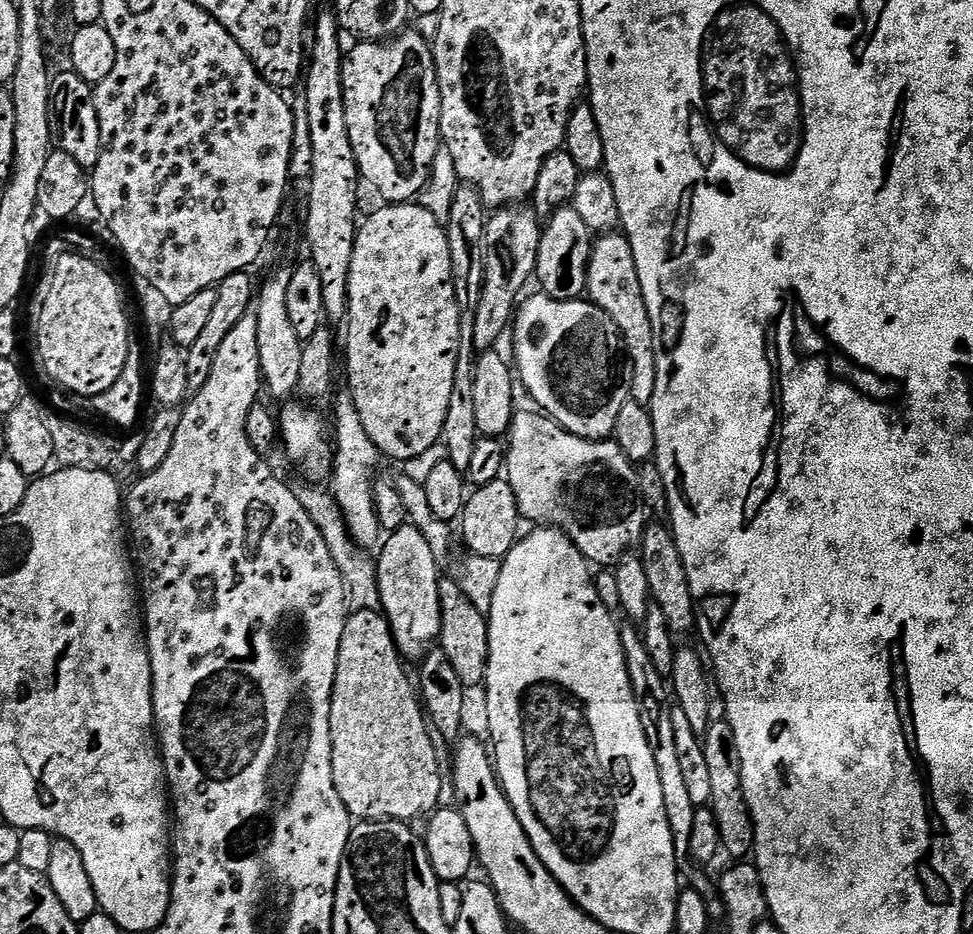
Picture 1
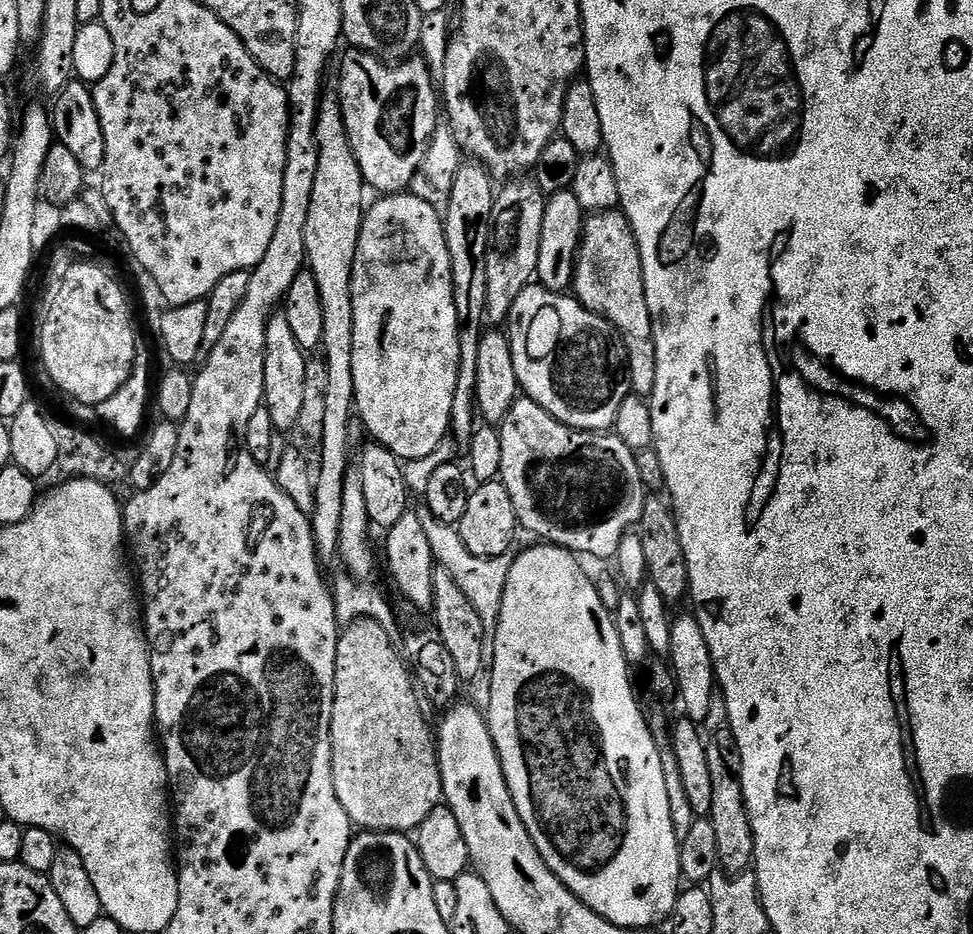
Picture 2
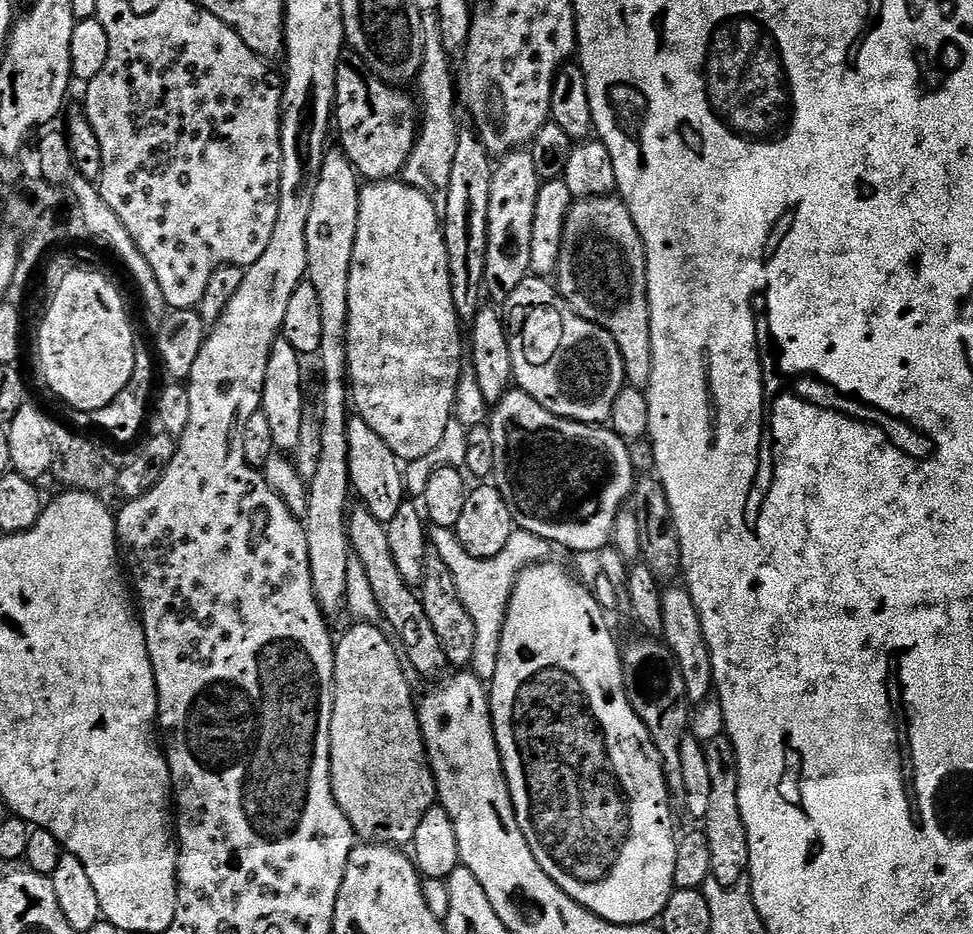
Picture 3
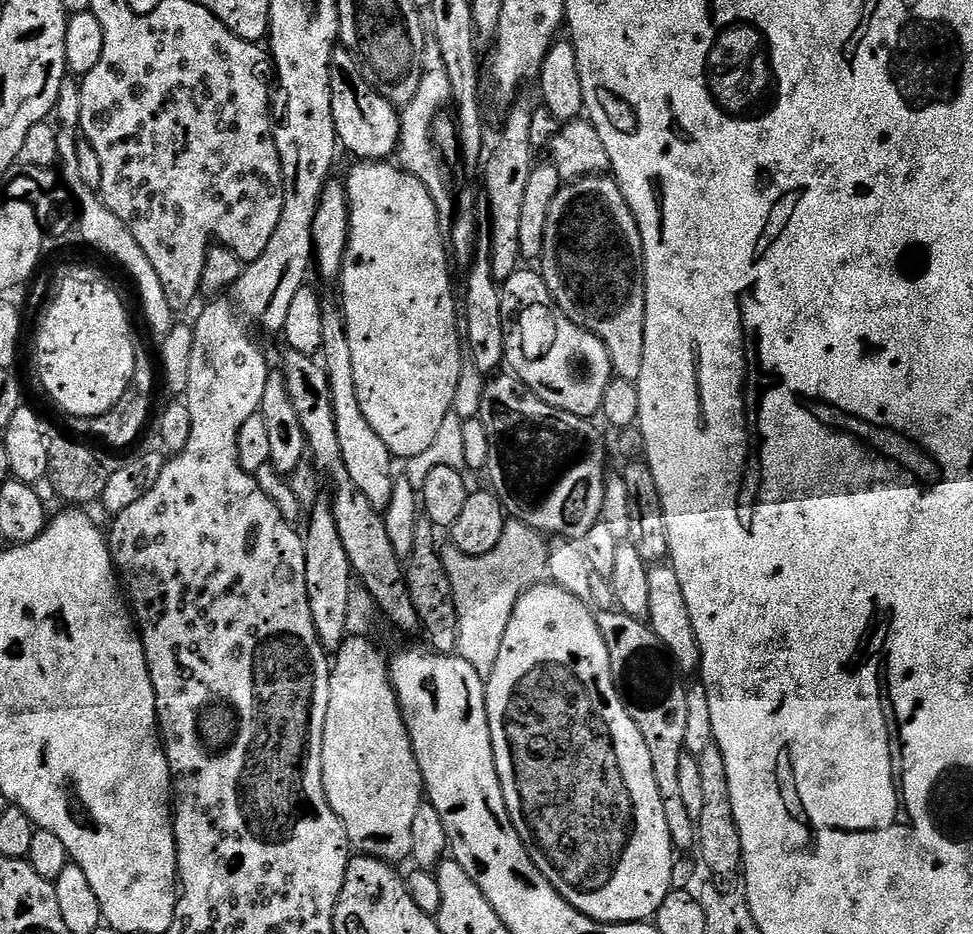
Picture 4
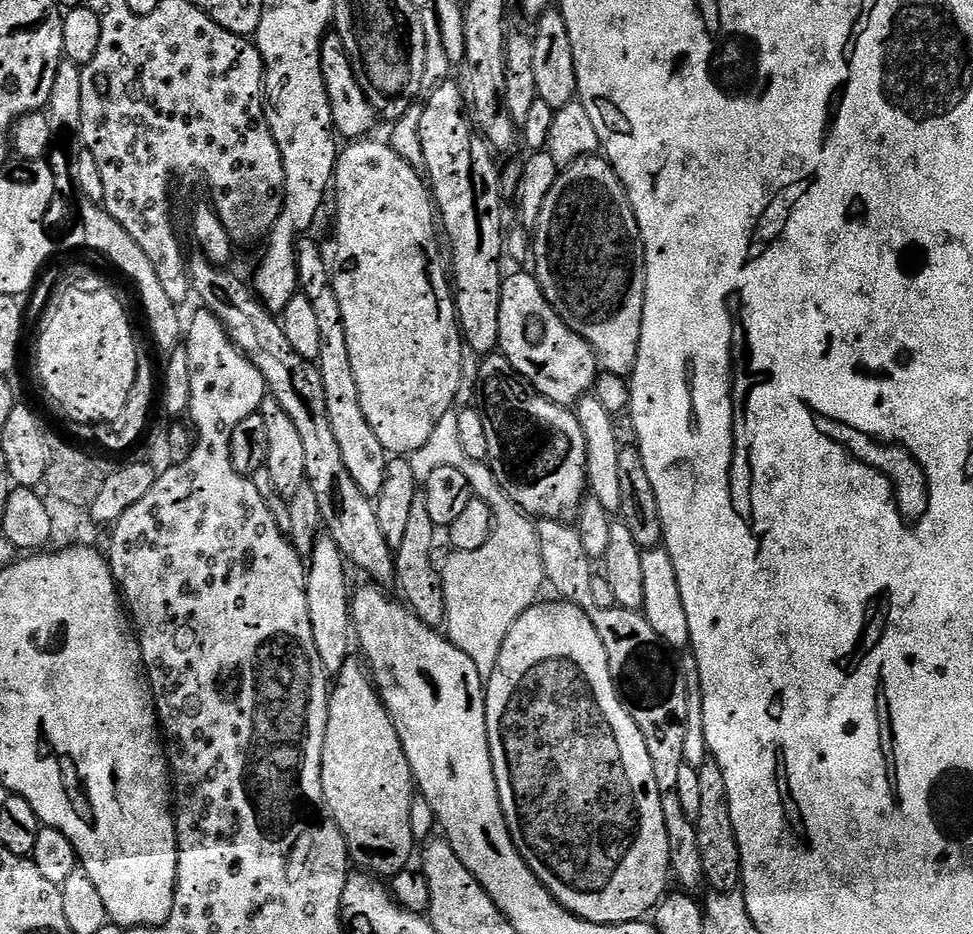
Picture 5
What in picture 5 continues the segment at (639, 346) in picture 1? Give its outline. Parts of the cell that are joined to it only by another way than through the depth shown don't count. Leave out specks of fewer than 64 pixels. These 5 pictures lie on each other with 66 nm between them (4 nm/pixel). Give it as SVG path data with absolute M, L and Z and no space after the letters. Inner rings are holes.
M603 155L583 156L561 171L546 196L538 232L548 236L548 248L535 245L534 275L542 286L547 285L548 272L552 275L556 288L547 289L548 301L594 350L603 371L631 377L642 338L644 253L628 191Z

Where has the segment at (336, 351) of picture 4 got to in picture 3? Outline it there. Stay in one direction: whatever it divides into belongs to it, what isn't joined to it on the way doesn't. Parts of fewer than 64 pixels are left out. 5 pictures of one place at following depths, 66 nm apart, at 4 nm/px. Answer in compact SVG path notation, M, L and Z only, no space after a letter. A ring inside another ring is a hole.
M353 415L348 422L348 473L352 479L352 492L360 495L359 503L385 526L398 515L398 510L402 510L406 502L404 471L390 446L370 430L361 416Z

